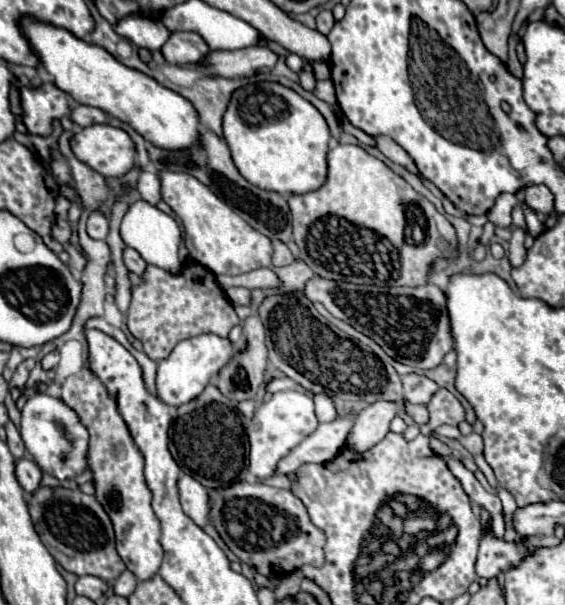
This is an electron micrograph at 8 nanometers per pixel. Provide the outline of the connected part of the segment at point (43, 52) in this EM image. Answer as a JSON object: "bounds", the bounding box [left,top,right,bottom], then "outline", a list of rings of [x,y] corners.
{"bounds":[20,18,202,150],"outline":[[[22,18],[20,26],[38,54],[40,64],[54,76],[56,86],[68,92],[76,102],[100,108],[106,114],[130,124],[144,140],[158,148],[182,150],[200,144],[202,126],[198,112],[184,96],[138,70],[118,64],[110,52],[78,40],[64,28],[44,24],[34,18]]]}

